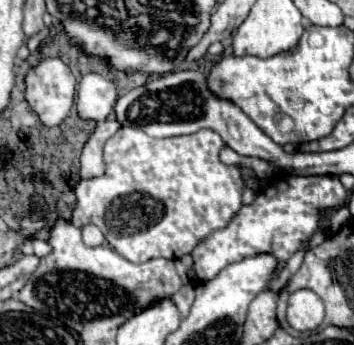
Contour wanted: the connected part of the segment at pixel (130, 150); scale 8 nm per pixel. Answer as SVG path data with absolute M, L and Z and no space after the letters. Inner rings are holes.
M120 127L104 145L104 175L80 181L74 191L74 225L96 225L104 233L106 241L132 263L144 263L154 257L178 259L192 253L196 243L200 243L212 231L226 227L228 219L232 219L242 205L242 171L240 167L220 163L220 147L224 147L224 141L220 135L216 135L216 131L208 129L184 137L154 139L136 127Z

